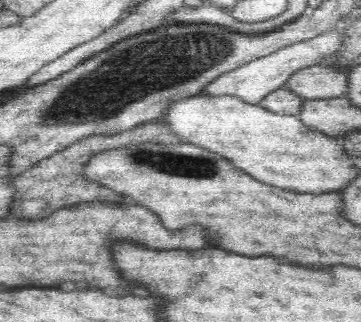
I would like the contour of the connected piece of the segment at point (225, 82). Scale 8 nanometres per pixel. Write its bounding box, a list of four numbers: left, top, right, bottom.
[201,30,338,104]

